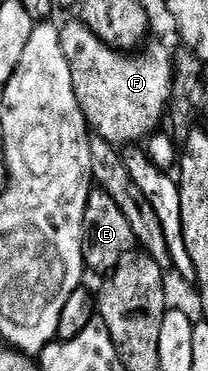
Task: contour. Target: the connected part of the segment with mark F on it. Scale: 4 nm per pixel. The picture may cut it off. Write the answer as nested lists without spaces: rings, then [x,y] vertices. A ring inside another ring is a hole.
[[[76,18],[60,28],[60,41],[62,54],[70,64],[70,78],[74,82],[74,94],[78,98],[78,106],[86,118],[89,129],[95,135],[117,146],[132,146],[137,142],[147,141],[148,137],[161,127],[160,119],[162,121],[165,119],[171,98],[173,53],[168,48],[166,50],[160,44],[149,43],[135,54],[117,52],[116,49],[103,44],[84,23]]]

